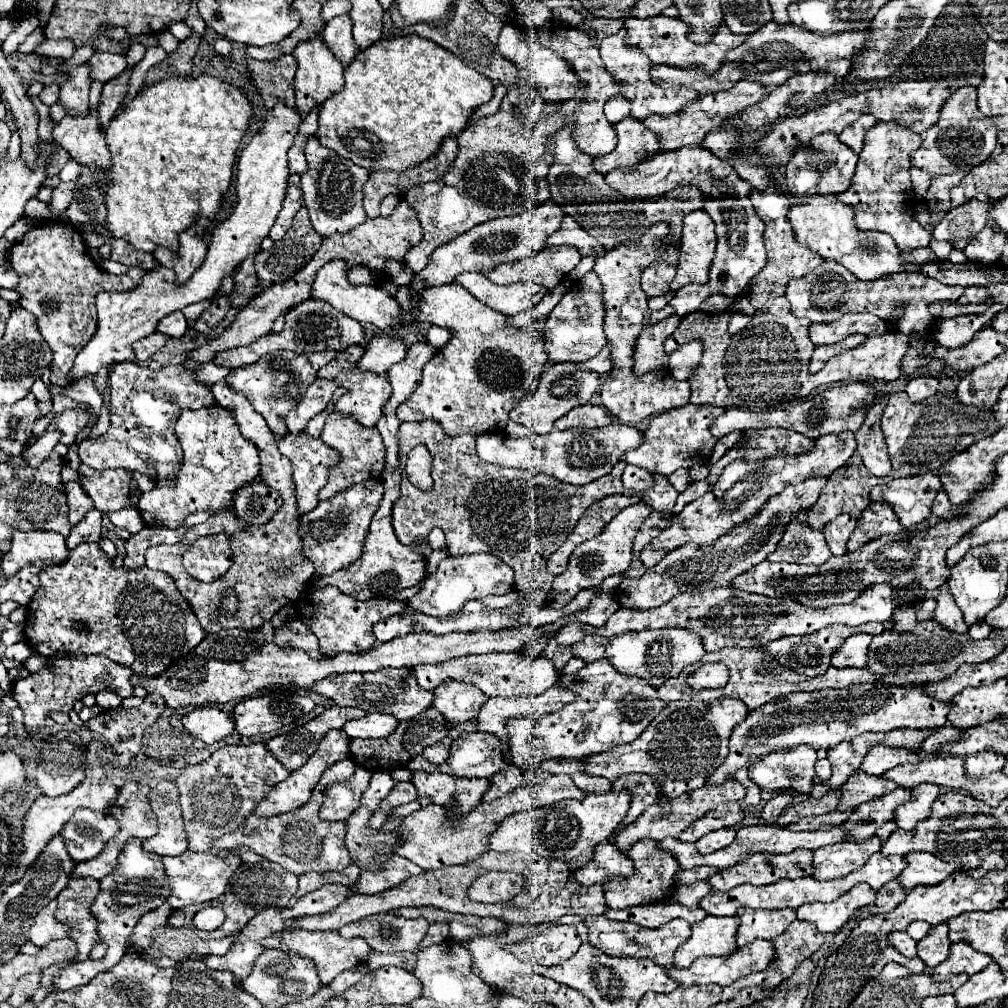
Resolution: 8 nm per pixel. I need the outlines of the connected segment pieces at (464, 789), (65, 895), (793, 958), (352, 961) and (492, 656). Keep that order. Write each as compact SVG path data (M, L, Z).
M414 771L412 783L418 797L430 797L438 805L452 805L458 813L474 809L490 787L488 779L458 779L444 773L424 771Z
M70 879L66 889L58 895L56 919L70 927L70 939L78 947L78 955L90 953L98 943L98 921L90 913L90 905L98 893L98 881L94 879Z
M794 921L772 943L778 951L776 963L772 963L770 969L766 969L766 971L750 973L746 977L740 977L734 985L724 987L722 1001L730 1001L734 997L734 993L738 993L744 987L752 987L752 985L760 985L766 989L778 987L784 979L788 979L792 975L792 971L798 967L798 963L802 959L810 957L812 953L816 953L820 949L820 945L824 943L824 937L822 937L822 933L816 931L814 923Z
M286 929L286 931L278 931L266 939L262 939L262 945L266 949L282 949L288 953L300 953L306 955L310 959L314 959L316 967L318 967L318 975L322 985L328 985L336 975L340 975L346 969L354 969L356 965L362 965L368 961L370 955L370 947L366 941L362 941L360 937L354 939L344 939L338 935L338 931L302 931L302 929Z
M488 653L488 655L464 655L446 663L436 665L416 665L414 675L418 685L426 691L434 691L446 679L454 679L460 683L470 683L478 687L486 697L518 697L518 695L538 695L550 689L558 681L558 671L554 669L552 661L546 657L526 659L520 653Z

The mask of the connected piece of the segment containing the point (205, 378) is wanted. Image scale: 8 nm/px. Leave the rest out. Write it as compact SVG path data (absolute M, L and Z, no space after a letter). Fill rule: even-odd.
M206 363L206 365L200 365L194 373L200 385L214 387L220 379L224 379L230 373L230 369L222 369L222 367L216 367L214 363Z

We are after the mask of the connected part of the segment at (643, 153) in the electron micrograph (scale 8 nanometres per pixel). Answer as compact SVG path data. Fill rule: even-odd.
M622 119L614 125L614 131L618 135L618 147L610 155L594 159L594 169L598 173L606 175L618 167L632 167L658 153L658 137L638 123L638 119Z

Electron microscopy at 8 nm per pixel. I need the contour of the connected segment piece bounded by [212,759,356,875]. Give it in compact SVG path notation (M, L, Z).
M344 759L338 761L334 765L330 765L324 773L322 779L318 781L318 787L314 787L314 795L310 797L310 801L294 811L288 811L286 815L274 815L274 817L266 817L260 819L256 815L248 815L244 819L244 823L240 825L240 829L216 839L212 843L214 851L222 851L222 849L234 849L238 845L246 845L250 847L254 853L262 855L268 861L274 861L282 867L286 867L286 871L294 873L294 875L304 875L310 871L342 871L346 869L352 859L346 851L344 845L344 833L346 833L346 823L338 821L338 823L328 823L322 821L318 817L318 809L322 805L322 793L326 791L326 787L330 787L336 781L344 781L348 777L354 775L354 761L352 759Z

